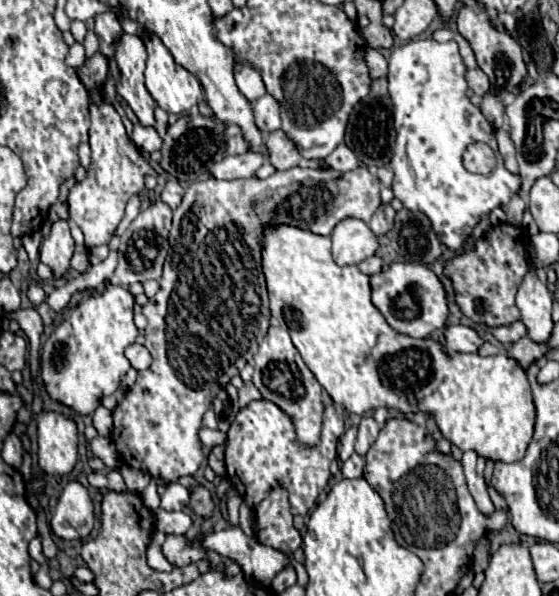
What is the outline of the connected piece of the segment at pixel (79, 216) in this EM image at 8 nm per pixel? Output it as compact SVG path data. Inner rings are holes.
M107 102L89 106L91 110L91 128L89 128L89 144L93 150L91 164L81 182L75 182L69 188L69 220L73 220L81 232L85 234L85 246L103 246L113 238L119 222L125 216L127 200L143 190L143 178L151 172L149 162L141 156L141 152L133 150L129 138L125 134L125 126L115 112L115 108Z

